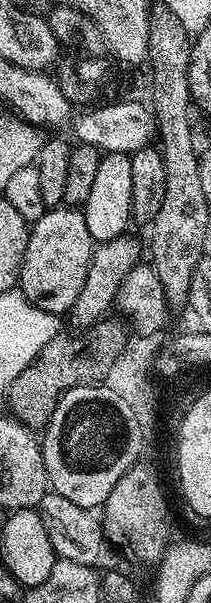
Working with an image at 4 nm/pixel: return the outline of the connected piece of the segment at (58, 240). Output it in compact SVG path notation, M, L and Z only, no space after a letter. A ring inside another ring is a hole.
M58 205L46 210L39 221L29 228L27 249L21 262L19 289L39 309L58 317L72 312L75 301L87 281L87 269L93 262L95 241L87 229L87 221L80 210Z

